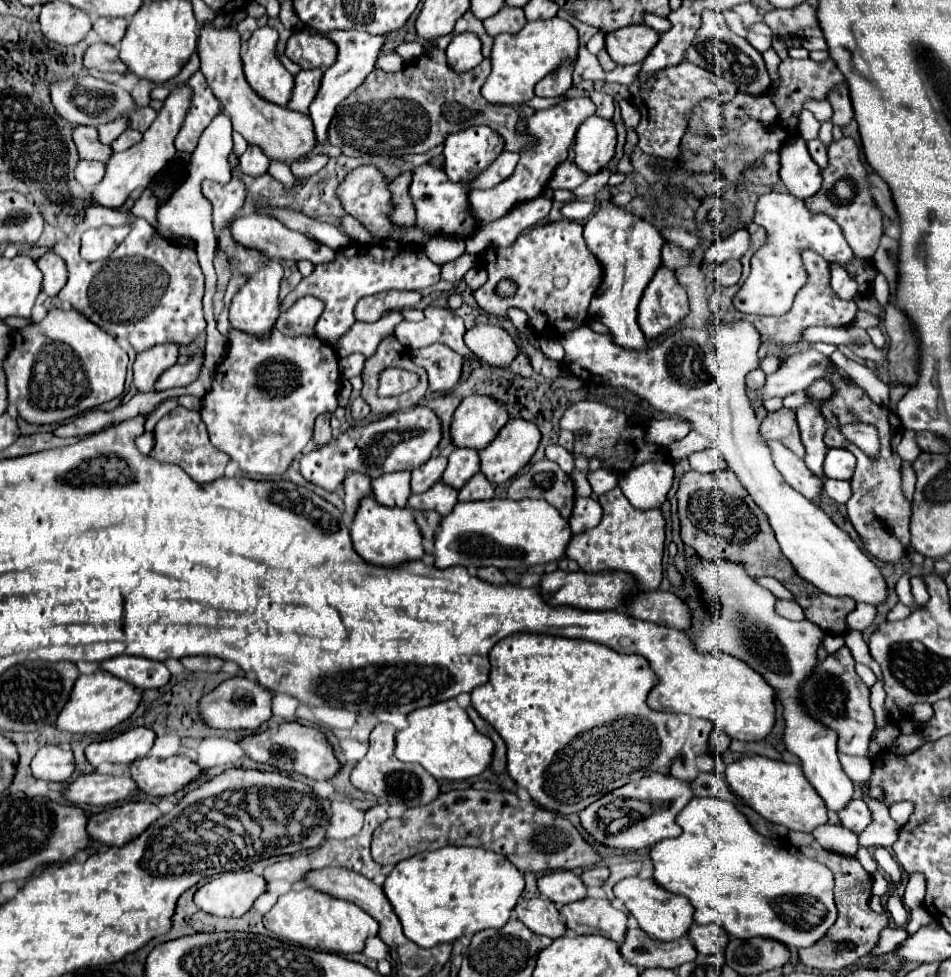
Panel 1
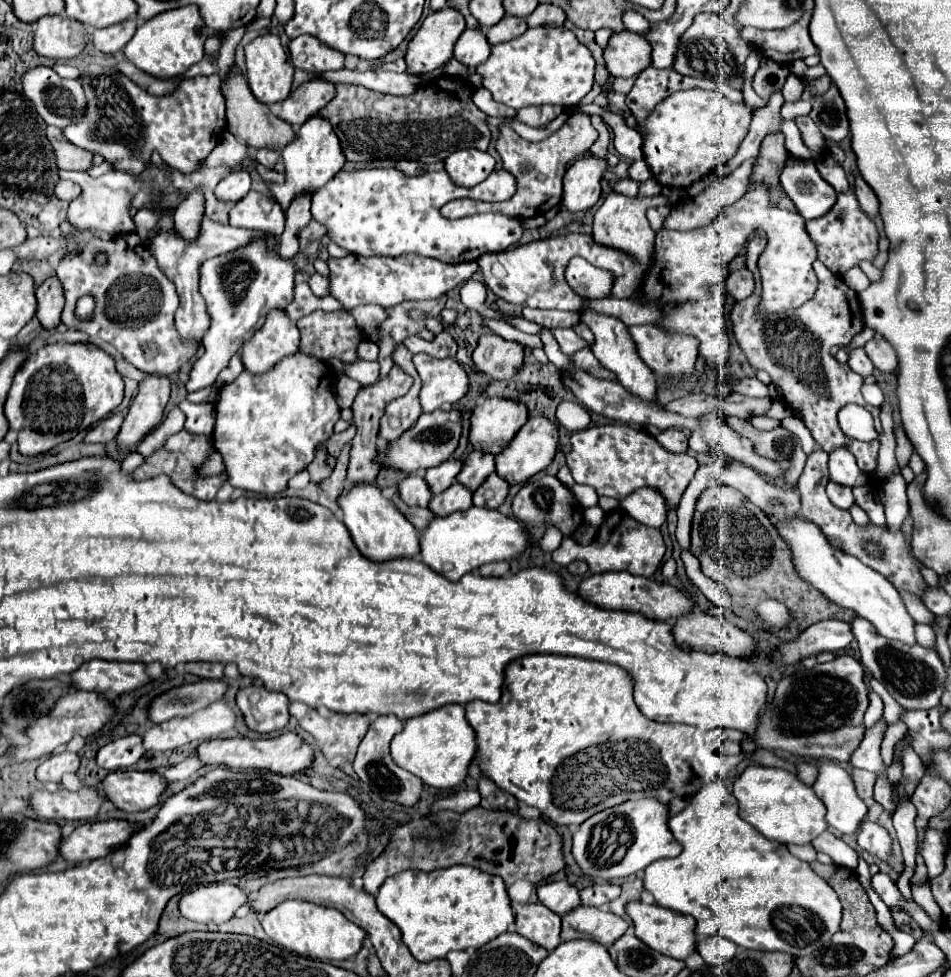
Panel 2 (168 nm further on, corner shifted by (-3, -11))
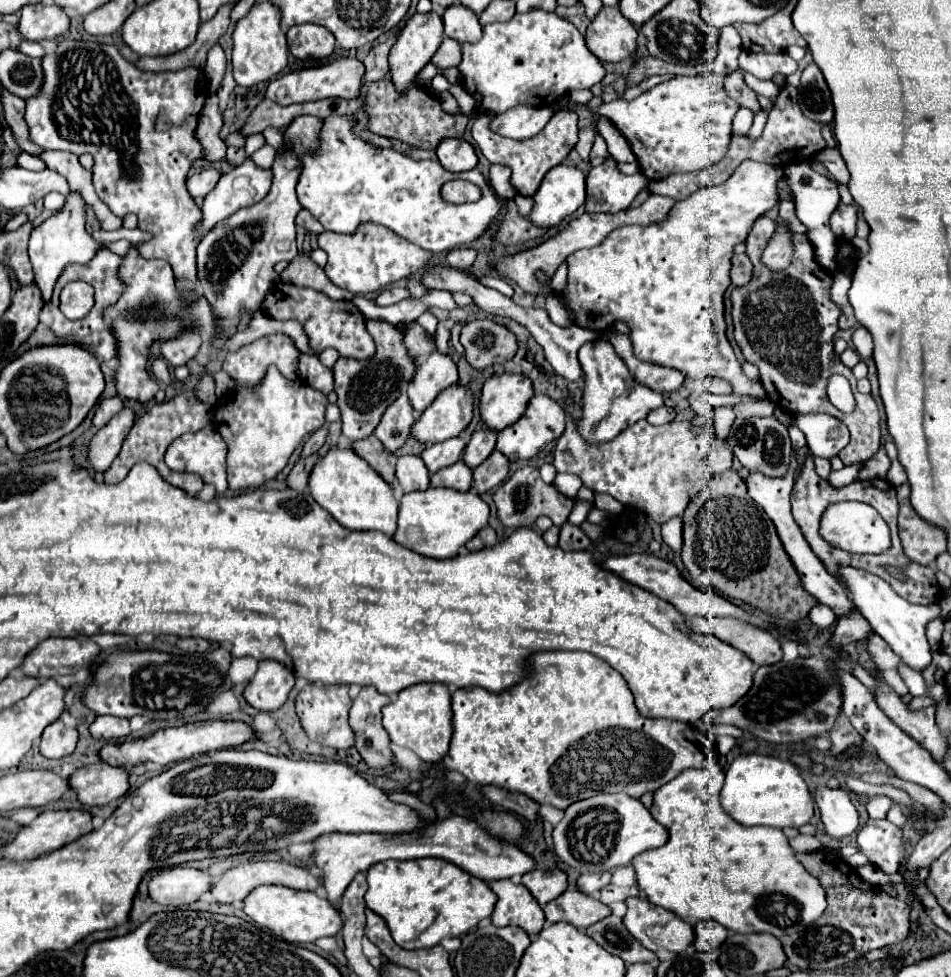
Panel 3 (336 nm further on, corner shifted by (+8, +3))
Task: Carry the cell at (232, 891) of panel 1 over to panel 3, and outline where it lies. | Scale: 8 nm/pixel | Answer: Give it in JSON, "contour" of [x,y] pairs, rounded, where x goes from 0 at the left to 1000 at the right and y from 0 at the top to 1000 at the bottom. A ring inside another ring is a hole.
{"contour":[[[185,885],[175,892],[164,894],[156,904],[156,914],[158,914],[160,922],[170,924],[170,926],[196,926],[196,924],[204,924],[215,912],[221,912],[221,906],[223,906],[223,898],[217,892]]]}

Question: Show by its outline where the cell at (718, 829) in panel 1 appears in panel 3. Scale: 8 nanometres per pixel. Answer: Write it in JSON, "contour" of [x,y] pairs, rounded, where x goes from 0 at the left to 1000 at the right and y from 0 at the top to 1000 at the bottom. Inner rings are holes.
{"contour":[[[744,776],[742,784],[738,785],[738,787],[721,787],[719,791],[715,791],[715,795],[711,795],[711,799],[702,799],[702,803],[696,803],[688,812],[688,822],[683,826],[683,832],[686,832],[686,836],[694,844],[698,844],[705,851],[705,859],[694,869],[677,871],[677,873],[667,877],[665,885],[669,889],[669,904],[671,904],[671,908],[679,914],[683,924],[698,928],[698,930],[711,934],[715,941],[726,943],[726,945],[732,945],[732,943],[738,943],[738,941],[749,941],[749,943],[755,943],[757,947],[761,947],[763,951],[768,951],[772,955],[812,955],[816,959],[824,959],[824,957],[833,957],[833,955],[845,953],[869,930],[869,914],[866,914],[866,910],[862,908],[860,900],[856,900],[843,887],[843,883],[835,877],[835,873],[833,873],[833,869],[829,865],[829,857],[820,849],[814,849],[814,846],[782,846],[782,844],[776,844],[774,840],[770,840],[770,836],[757,824],[757,808],[759,808],[759,803],[761,803],[761,791],[759,791],[758,785],[753,777]]]}

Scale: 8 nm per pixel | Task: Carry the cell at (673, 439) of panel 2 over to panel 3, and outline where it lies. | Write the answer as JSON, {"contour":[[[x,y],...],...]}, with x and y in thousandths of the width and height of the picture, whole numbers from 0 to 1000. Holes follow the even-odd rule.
{"contour":[[[694,415],[694,419],[688,419],[686,423],[681,423],[679,431],[683,435],[698,435],[698,433],[709,431],[709,427],[711,427],[711,421],[709,419],[705,419],[702,415]]]}

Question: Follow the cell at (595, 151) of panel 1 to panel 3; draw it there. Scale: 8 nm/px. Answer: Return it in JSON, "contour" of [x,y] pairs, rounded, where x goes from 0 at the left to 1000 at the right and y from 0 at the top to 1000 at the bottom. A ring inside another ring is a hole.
{"contour":[[[587,169],[574,177],[568,193],[559,200],[562,212],[555,220],[564,232],[587,232],[595,220],[601,220],[616,200],[616,181],[601,169]]]}

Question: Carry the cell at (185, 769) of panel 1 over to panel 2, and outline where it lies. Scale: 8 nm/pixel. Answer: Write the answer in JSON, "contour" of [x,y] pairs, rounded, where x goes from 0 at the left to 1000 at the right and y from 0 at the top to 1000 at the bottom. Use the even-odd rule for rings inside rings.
{"contour":[[[125,787],[108,797],[108,810],[129,830],[155,830],[167,822],[178,799],[163,789]]]}

